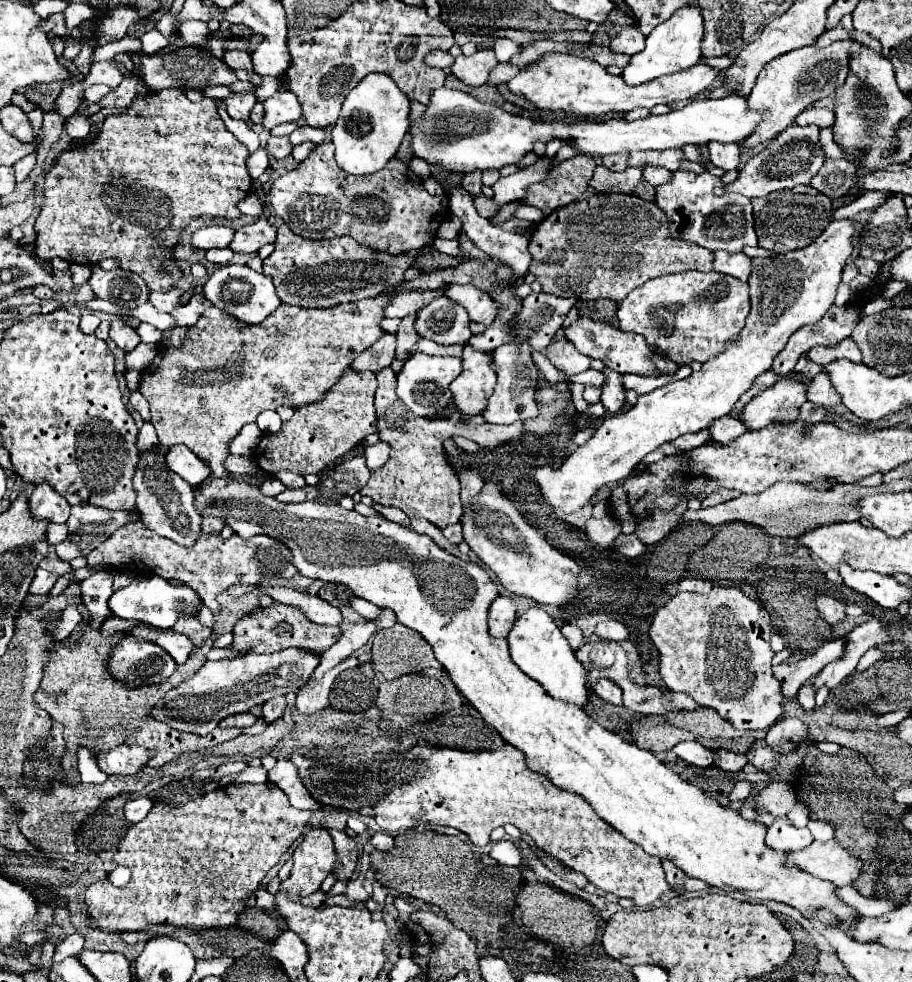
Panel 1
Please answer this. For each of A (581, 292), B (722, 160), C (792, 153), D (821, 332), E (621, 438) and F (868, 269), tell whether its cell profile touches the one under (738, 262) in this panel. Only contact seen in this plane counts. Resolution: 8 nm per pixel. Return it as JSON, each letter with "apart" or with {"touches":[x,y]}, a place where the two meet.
{"A":{"touches":[713,260]},"B":"apart","C":"apart","D":"apart","E":{"touches":[750,269]},"F":"apart"}

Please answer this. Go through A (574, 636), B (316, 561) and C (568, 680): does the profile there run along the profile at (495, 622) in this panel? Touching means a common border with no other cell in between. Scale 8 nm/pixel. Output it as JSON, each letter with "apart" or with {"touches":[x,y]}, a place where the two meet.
{"A":"apart","B":{"touches":[487,621]},"C":{"touches":[511,628]}}

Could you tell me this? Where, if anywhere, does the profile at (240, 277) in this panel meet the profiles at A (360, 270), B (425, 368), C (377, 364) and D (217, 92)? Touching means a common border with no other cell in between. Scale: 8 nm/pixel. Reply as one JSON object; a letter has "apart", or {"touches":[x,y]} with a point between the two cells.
{"A":{"touches":[274,285]},"B":"apart","C":"apart","D":"apart"}

